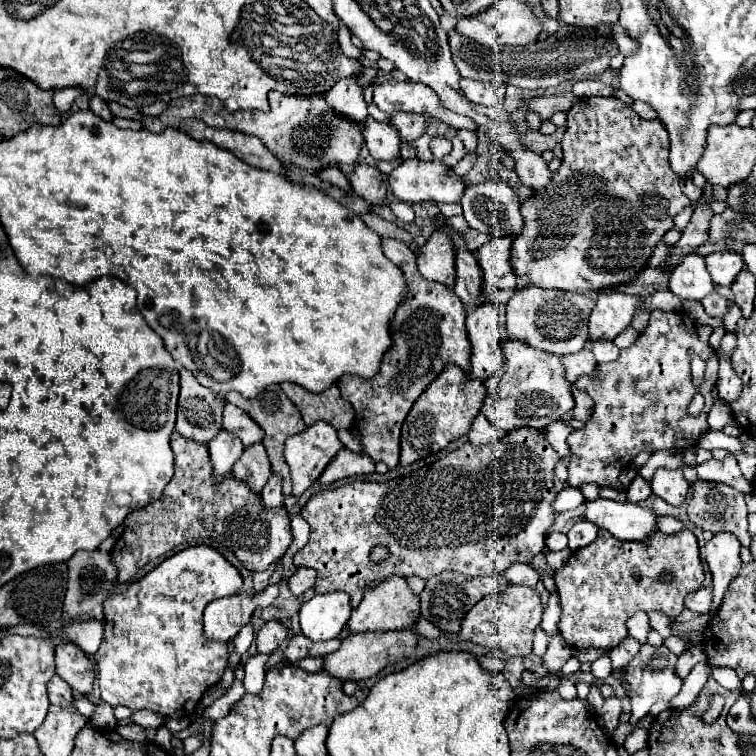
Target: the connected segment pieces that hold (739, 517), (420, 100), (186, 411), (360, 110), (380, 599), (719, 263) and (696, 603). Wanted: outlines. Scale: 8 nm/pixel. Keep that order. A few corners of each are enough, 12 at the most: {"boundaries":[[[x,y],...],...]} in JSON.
{"boundaries":[[[698,480],[688,504],[694,526],[730,532],[750,546],[738,490]],[[414,82],[374,84],[382,112],[428,114],[454,128],[470,118],[446,114],[434,90]],[[180,368],[176,430],[208,444],[222,428],[224,400]],[[356,78],[326,94],[328,110],[364,124],[368,112]],[[406,578],[368,586],[352,632],[404,630],[420,618]],[[730,250],[704,260],[718,286],[730,286],[744,268]],[[700,588],[686,598],[686,608],[708,614],[712,588]]]}

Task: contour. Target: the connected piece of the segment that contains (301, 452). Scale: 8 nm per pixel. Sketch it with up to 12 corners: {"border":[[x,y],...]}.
{"border":[[316,422],[290,436],[284,458],[292,494],[308,490],[342,448],[336,430]]}

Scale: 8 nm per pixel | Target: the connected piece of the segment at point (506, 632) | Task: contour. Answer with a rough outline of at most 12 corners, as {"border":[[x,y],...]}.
{"border":[[508,586],[482,598],[462,638],[508,656],[532,652],[540,594]]}

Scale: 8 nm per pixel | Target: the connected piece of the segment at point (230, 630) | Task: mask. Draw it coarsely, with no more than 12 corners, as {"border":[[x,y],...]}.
{"border":[[278,584],[260,594],[232,594],[204,610],[204,632],[232,640],[254,610],[268,608]]}

